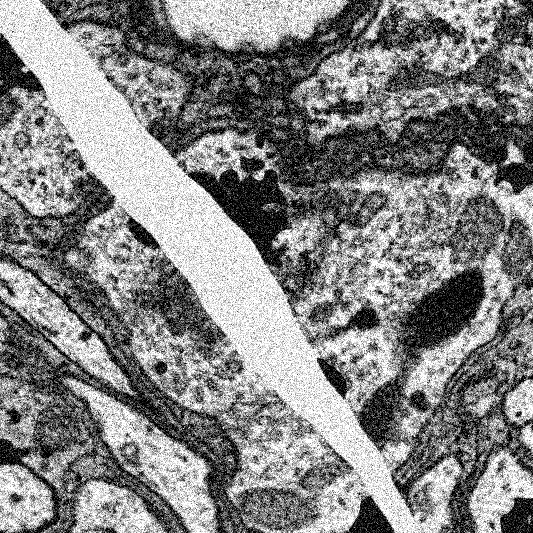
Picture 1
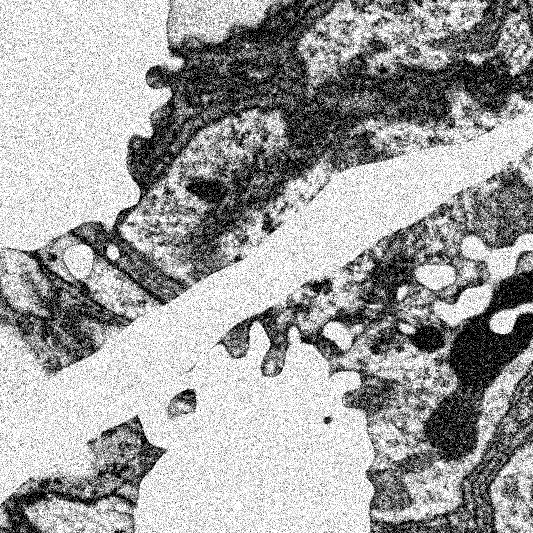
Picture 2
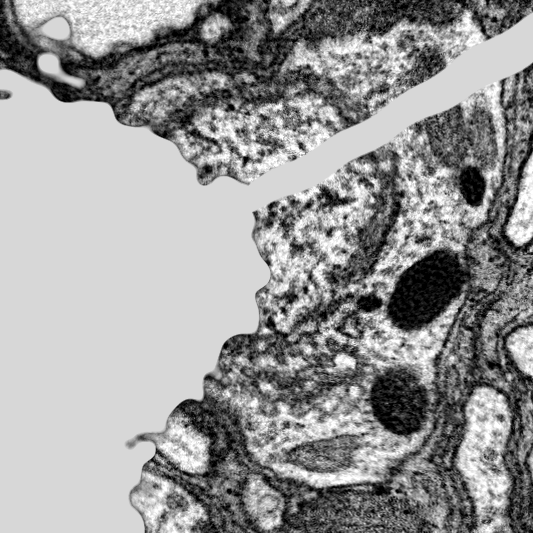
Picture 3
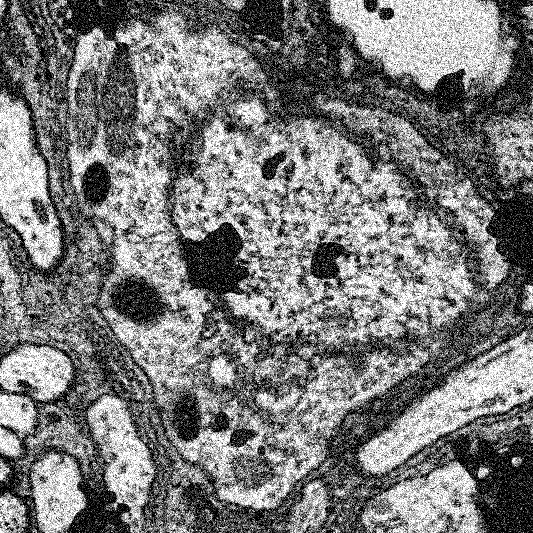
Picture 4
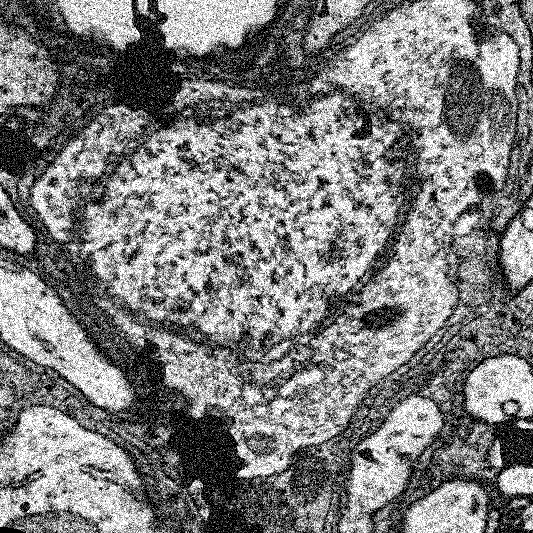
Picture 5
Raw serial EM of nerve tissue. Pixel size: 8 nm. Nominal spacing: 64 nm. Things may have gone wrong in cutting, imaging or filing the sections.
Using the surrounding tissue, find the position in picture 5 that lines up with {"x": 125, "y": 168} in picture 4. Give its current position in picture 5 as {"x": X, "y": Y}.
{"x": 453, "y": 166}

